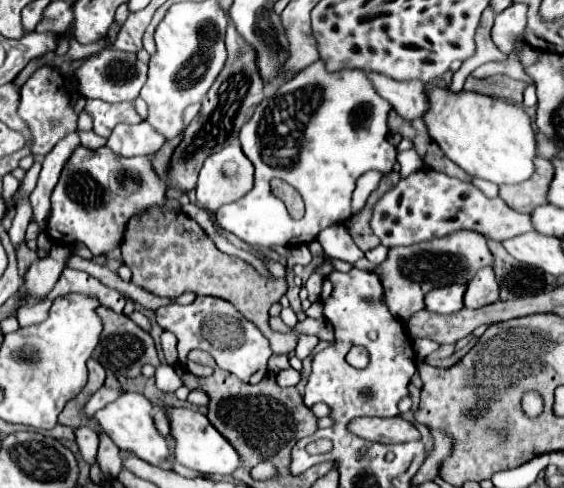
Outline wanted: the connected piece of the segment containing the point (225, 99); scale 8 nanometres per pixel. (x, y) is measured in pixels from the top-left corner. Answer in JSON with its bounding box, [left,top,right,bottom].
[165,18,265,192]

